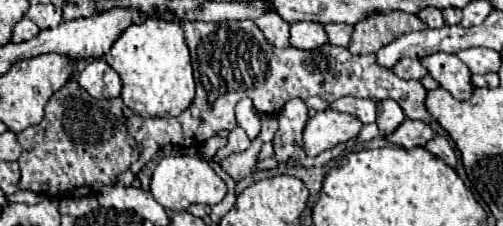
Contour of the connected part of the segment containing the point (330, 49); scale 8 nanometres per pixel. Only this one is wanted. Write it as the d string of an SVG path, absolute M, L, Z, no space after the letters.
M252 19L224 23L184 21L182 29L192 55L196 97L178 117L146 119L142 115L134 115L126 121L130 135L142 143L140 159L130 167L132 173L140 173L156 151L168 143L180 147L202 147L204 141L214 137L220 129L232 131L236 127L234 107L244 93L254 101L256 111L264 115L280 113L284 103L292 97L306 101L316 95L330 105L340 97L352 95L370 97L374 101L394 99L404 109L408 119L432 123L432 115L424 103L426 89L422 83L396 77L392 69L380 67L374 55L352 55L348 49L336 45L324 45L314 51L302 51L296 47L278 49L266 41Z

